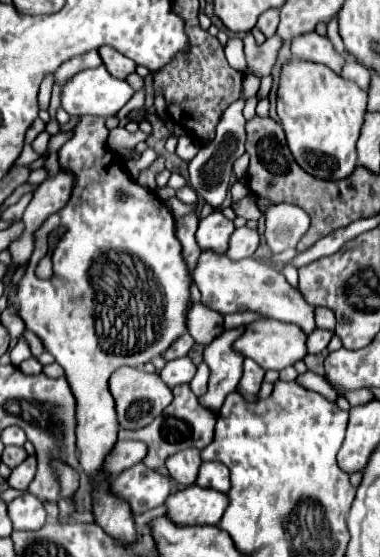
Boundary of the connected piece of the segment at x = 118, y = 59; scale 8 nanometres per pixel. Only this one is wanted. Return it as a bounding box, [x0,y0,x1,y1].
[99,46,137,78]

